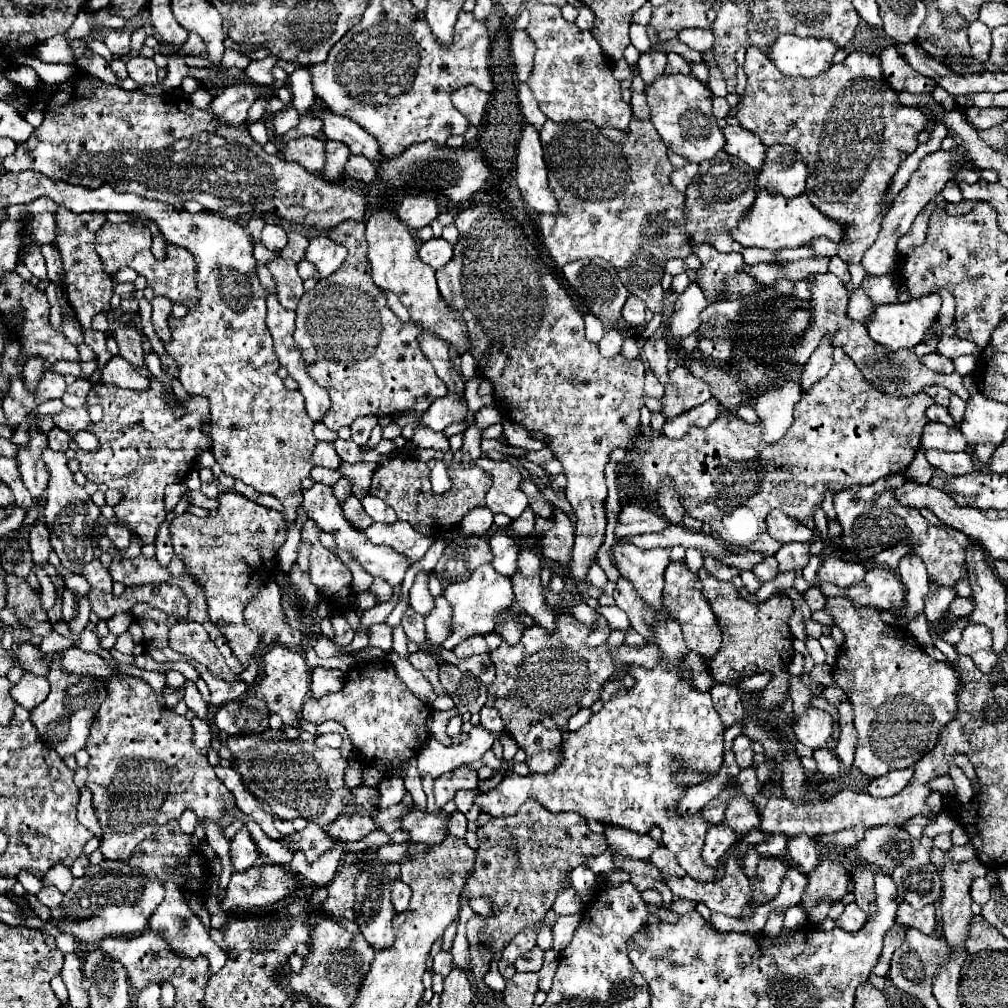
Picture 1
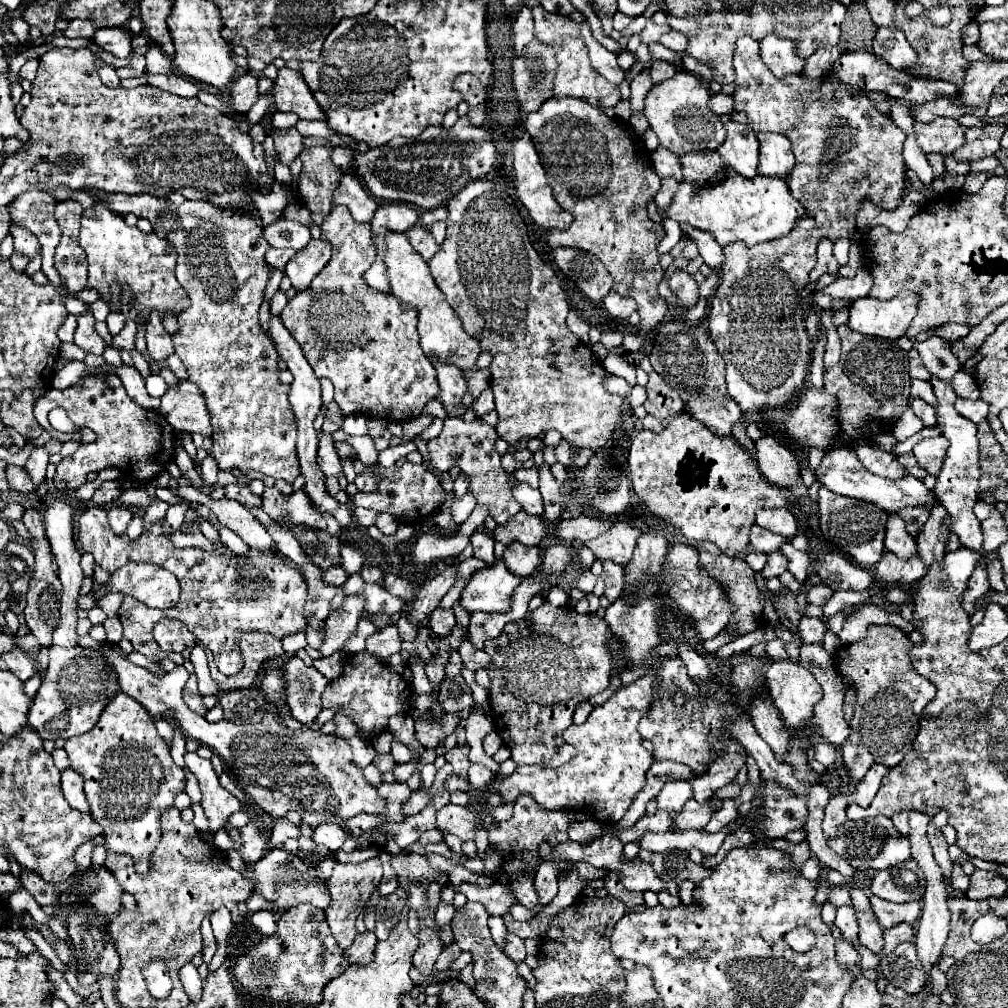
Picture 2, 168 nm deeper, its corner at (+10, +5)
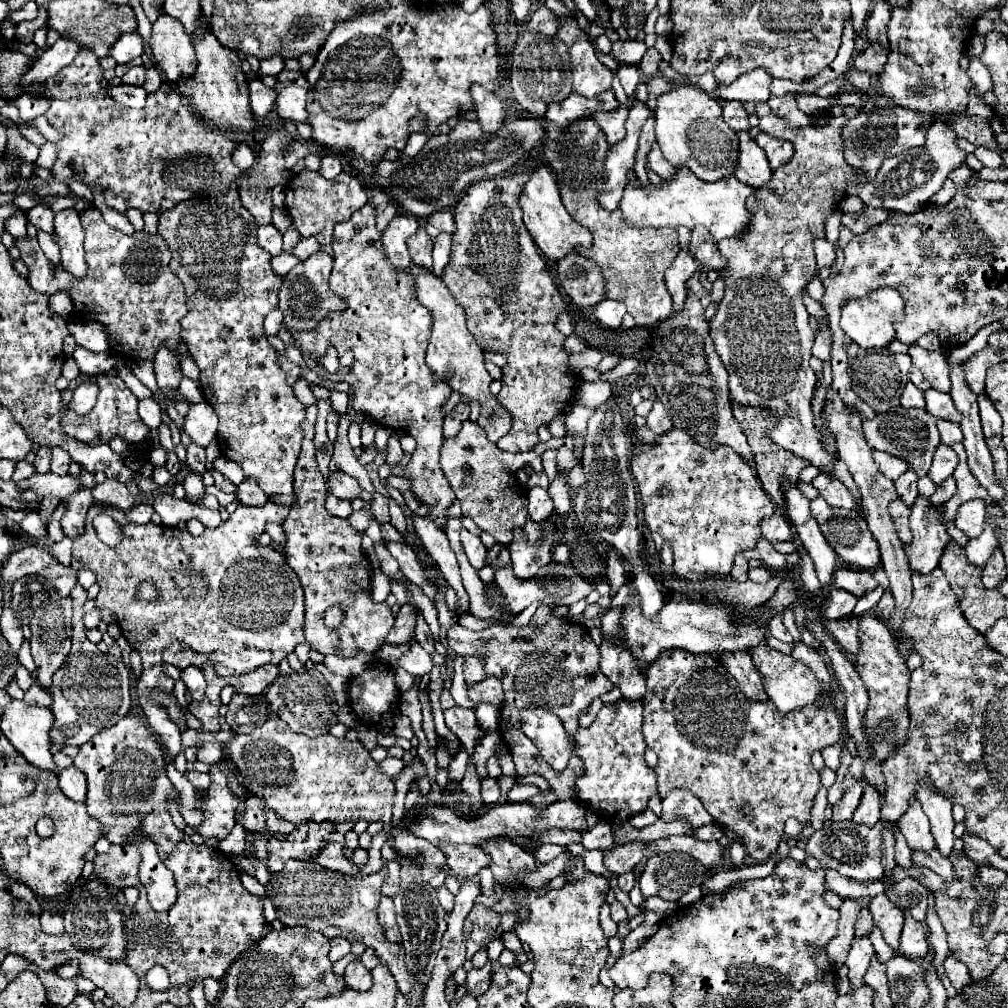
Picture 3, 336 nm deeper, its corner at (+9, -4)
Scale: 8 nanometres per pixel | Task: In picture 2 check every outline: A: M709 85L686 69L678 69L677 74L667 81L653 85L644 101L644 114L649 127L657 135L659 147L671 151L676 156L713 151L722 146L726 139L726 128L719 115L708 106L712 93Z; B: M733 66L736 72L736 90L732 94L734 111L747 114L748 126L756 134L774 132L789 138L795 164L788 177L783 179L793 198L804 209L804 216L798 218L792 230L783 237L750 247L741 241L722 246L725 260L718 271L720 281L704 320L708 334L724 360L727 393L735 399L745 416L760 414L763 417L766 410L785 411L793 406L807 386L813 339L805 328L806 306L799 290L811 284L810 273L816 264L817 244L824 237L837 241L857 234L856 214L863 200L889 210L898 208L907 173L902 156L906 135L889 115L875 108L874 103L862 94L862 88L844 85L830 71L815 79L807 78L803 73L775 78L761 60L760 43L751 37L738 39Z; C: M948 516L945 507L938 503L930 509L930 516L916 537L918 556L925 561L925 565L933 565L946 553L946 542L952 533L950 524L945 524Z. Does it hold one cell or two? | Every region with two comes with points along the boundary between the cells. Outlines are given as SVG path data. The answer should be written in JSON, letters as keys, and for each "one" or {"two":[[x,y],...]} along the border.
{"A":"one","B":"one","C":"one"}

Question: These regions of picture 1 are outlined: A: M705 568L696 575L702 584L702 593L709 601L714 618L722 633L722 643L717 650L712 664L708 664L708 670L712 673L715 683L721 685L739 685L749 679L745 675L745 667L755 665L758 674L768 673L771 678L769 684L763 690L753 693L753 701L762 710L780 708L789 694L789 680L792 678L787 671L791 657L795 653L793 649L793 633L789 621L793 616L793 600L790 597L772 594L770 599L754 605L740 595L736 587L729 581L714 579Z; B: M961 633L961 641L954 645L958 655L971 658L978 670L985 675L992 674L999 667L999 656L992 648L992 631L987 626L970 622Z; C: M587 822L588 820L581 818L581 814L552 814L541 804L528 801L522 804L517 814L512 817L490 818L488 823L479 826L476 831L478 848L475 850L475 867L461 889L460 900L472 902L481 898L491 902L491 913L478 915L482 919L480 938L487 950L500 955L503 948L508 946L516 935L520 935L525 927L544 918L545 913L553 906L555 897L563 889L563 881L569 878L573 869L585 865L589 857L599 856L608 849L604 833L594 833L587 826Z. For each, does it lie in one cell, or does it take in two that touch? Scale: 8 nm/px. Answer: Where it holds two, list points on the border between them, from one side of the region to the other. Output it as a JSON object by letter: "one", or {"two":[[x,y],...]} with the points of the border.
{"A":"one","B":"one","C":"one"}

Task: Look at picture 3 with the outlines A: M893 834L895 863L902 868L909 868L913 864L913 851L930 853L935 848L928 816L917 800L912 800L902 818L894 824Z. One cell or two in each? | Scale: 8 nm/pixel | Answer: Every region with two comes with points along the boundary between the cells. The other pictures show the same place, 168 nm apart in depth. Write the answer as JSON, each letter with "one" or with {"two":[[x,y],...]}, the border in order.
{"A":{"two":[[897,823],[907,846],[912,851]]}}

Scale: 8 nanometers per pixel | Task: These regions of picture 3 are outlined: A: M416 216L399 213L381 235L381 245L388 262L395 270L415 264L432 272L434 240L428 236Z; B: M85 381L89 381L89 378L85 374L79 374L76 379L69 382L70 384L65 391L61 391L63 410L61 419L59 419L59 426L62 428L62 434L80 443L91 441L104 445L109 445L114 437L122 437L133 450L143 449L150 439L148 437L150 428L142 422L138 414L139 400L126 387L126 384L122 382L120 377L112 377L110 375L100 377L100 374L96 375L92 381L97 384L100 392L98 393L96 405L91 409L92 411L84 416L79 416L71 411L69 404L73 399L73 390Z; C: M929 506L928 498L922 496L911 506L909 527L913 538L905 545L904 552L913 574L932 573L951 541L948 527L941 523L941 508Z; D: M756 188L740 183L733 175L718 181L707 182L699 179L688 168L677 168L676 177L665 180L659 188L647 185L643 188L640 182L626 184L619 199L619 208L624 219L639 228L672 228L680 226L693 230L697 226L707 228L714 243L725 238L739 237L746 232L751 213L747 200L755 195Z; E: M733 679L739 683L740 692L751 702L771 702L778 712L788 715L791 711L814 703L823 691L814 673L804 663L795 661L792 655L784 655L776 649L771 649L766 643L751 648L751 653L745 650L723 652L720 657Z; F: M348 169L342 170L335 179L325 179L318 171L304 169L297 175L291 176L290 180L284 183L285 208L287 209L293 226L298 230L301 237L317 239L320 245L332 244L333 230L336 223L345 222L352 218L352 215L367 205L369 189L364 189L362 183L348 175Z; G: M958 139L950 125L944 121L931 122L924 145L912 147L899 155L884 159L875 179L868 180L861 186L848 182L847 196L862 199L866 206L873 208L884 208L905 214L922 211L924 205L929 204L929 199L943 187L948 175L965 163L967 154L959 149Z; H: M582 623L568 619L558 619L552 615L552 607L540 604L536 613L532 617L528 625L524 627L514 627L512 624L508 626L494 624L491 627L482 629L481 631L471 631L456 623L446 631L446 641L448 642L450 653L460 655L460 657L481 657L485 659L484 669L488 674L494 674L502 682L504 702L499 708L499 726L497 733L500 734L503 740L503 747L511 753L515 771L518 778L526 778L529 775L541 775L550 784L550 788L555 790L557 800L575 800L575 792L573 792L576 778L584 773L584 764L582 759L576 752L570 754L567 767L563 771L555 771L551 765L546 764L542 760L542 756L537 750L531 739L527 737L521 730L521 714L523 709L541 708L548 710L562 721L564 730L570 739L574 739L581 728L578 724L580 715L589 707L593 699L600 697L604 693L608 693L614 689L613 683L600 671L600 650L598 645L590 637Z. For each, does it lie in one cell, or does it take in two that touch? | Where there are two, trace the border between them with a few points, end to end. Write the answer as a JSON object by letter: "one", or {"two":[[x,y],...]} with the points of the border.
{"A":{"two":[[421,224],[417,231],[406,241],[412,263]]},"B":"one","C":"one","D":"one","E":{"two":[[750,653],[753,666],[762,678],[763,689],[771,701]]},"F":"one","G":"one","H":"one"}

